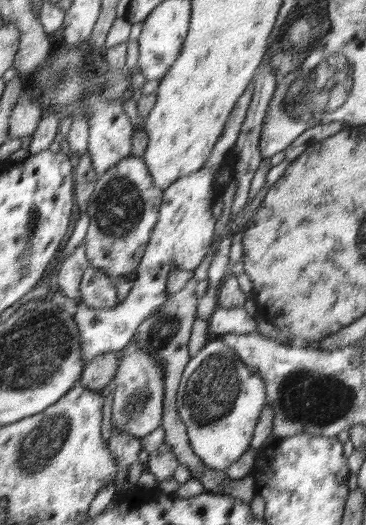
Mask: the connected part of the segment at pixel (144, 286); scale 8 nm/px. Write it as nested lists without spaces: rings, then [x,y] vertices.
[[[234,149],[225,155],[225,159],[212,169],[202,167],[196,173],[184,176],[180,180],[174,180],[170,188],[163,190],[163,203],[161,204],[159,221],[155,225],[155,229],[151,235],[151,241],[147,245],[147,251],[137,268],[136,273],[132,276],[132,289],[124,301],[111,309],[88,308],[86,305],[78,305],[78,312],[74,315],[76,323],[79,326],[80,335],[82,335],[83,345],[83,362],[88,364],[90,360],[94,360],[96,356],[108,352],[116,352],[126,349],[131,339],[144,319],[148,319],[164,301],[168,298],[166,278],[170,271],[171,265],[178,267],[184,271],[193,271],[202,263],[202,259],[208,253],[208,247],[213,245],[214,239],[214,217],[210,213],[212,201],[214,197],[220,197],[220,187],[215,186],[215,177],[218,176],[217,171],[226,163],[234,165],[236,161]]]

